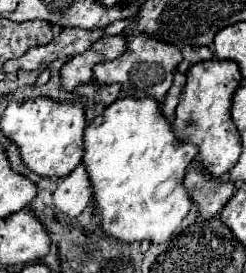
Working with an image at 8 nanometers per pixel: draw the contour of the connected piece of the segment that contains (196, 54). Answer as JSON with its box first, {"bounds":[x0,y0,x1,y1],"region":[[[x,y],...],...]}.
{"bounds":[178,47,212,73],"region":[[[184,47],[182,55],[184,55],[184,61],[178,65],[178,71],[182,73],[186,73],[196,63],[212,59],[212,51],[208,47]]]}

